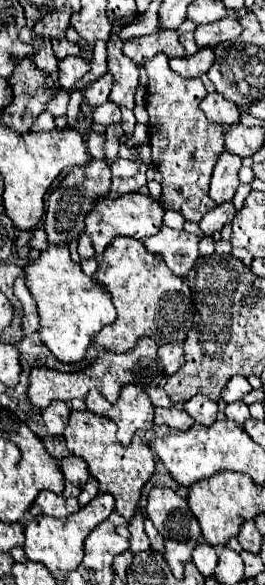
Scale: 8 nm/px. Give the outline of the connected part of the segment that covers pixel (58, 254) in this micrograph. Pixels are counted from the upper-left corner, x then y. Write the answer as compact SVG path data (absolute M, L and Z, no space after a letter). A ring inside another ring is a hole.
M50 245L36 261L30 261L26 265L26 285L38 303L42 343L56 355L58 361L82 361L88 347L94 343L94 335L116 319L110 293L70 259L68 245Z

